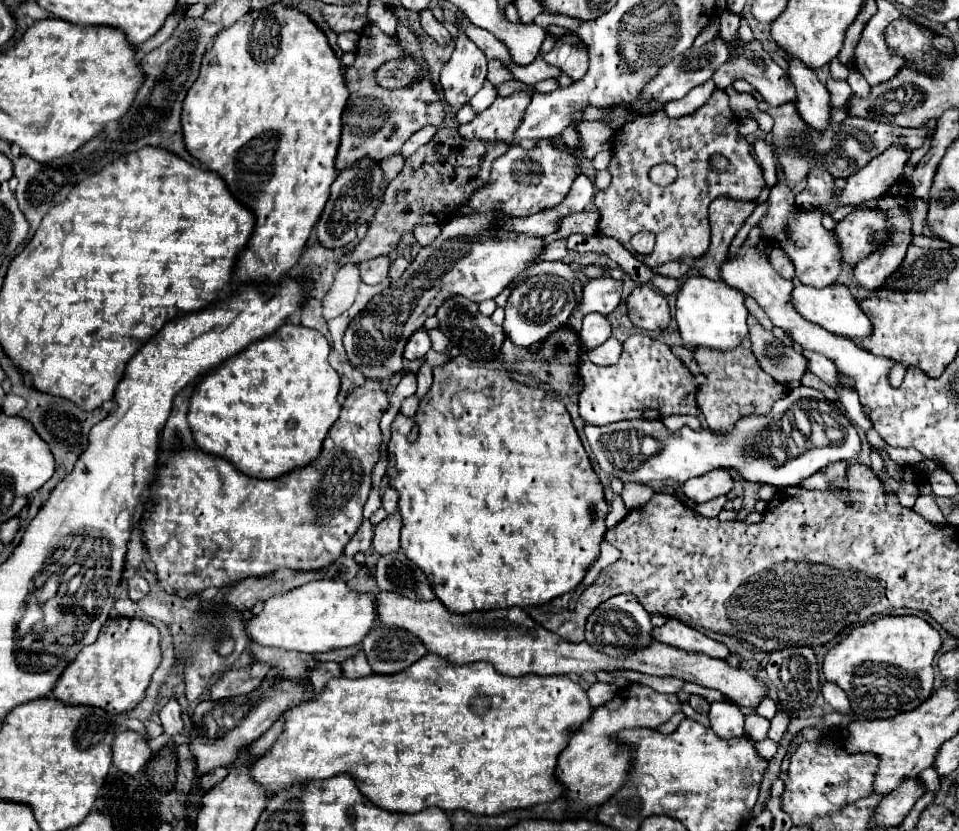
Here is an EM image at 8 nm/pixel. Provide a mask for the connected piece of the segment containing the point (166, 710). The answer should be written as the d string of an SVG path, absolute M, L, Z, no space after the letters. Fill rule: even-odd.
M170 699L160 711L160 721L162 721L162 727L164 727L164 733L166 735L178 735L184 731L184 723L182 723L182 711L180 711L180 705L176 699Z

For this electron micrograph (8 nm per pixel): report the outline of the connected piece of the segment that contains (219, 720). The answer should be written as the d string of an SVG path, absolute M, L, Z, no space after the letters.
M250 643L254 659L270 661L274 667L262 681L262 685L240 697L220 699L220 701L200 701L192 713L192 727L188 731L188 747L192 753L192 759L196 763L196 773L206 775L212 773L218 767L232 765L240 751L252 745L262 733L266 733L272 723L290 707L304 701L304 687L298 683L292 683L290 677L308 677L310 671L316 667L316 661L310 655L302 655L296 651L282 651L282 649L260 649L258 645Z

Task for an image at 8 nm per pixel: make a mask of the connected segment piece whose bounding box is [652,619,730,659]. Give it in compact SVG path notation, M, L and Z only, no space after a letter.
M668 619L662 627L654 627L652 639L666 643L666 645L672 645L672 647L678 647L678 649L684 649L684 651L706 653L716 659L726 659L730 653L724 643L718 643L718 641L706 637L704 633L684 625L682 621L676 621L676 619Z

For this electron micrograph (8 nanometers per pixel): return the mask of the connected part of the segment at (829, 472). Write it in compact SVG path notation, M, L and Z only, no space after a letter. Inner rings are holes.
M838 461L838 463L832 463L824 469L820 469L820 473L814 473L812 477L804 479L802 481L802 487L804 489L846 489L848 483L846 483L846 469L848 469L848 463L846 461Z

